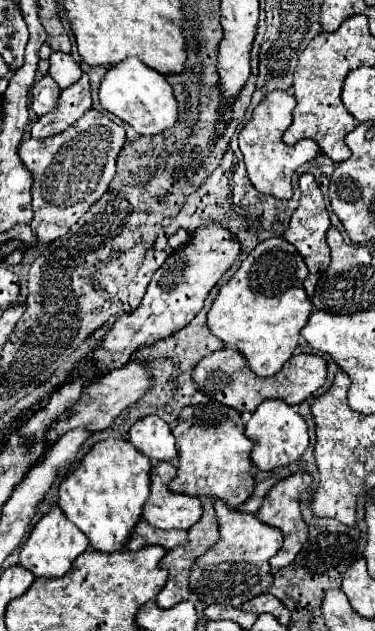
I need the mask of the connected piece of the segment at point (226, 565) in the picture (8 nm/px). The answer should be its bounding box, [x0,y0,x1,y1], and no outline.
[190,499,284,607]

